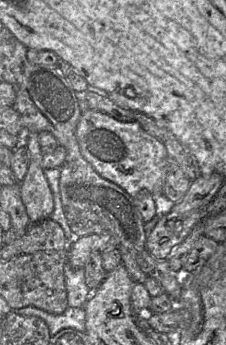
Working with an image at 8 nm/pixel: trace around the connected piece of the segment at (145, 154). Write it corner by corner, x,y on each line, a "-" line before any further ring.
85,109
76,125
75,136
83,157
103,178
120,186
130,196
139,190
146,190
153,199
153,194
160,193
162,182
162,164
167,158
164,146
150,133
145,131
135,120
120,121
101,111

